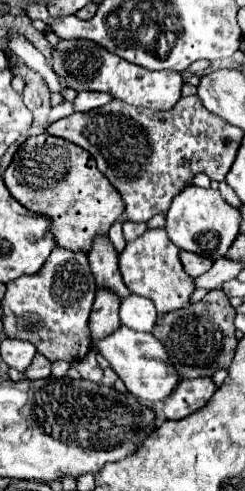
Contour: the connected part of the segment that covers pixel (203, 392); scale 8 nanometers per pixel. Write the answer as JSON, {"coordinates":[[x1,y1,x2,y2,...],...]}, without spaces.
{"coordinates":[[194,378,194,380,182,380,178,388,164,400,162,414,170,420,186,418,188,414,200,410,206,406,206,402,214,396,218,386,212,378]]}

